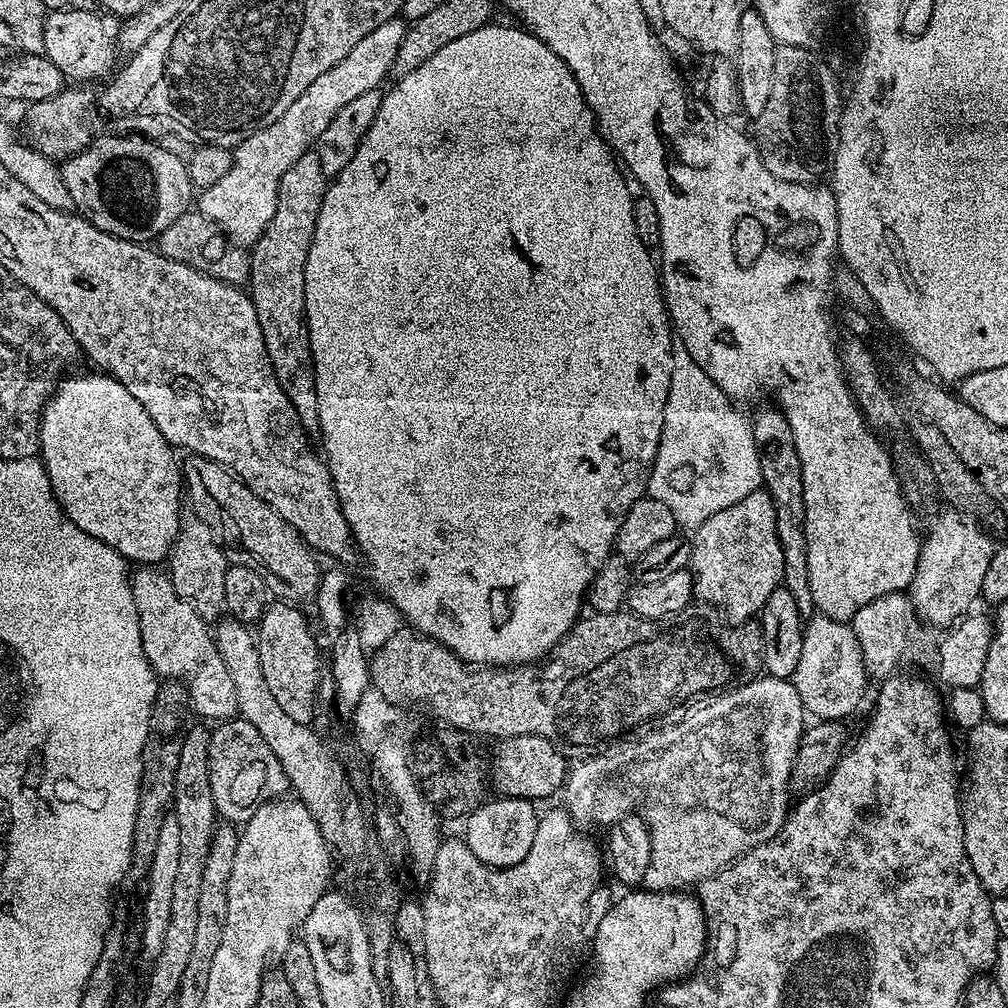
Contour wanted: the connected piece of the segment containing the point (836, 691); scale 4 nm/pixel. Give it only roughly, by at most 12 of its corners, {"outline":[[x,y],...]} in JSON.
{"outline":[[813,615],[791,678],[817,721],[844,720],[868,675],[851,625]]}

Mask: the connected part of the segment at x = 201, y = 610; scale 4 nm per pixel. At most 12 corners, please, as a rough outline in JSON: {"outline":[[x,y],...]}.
{"outline":[[185,519],[166,561],[206,622],[224,610],[230,560],[206,522]]}

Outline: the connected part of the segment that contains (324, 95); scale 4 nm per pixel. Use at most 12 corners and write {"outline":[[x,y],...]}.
{"outline":[[403,19],[370,30],[270,126],[236,145],[198,211],[262,238],[282,174],[334,114],[389,79]]}

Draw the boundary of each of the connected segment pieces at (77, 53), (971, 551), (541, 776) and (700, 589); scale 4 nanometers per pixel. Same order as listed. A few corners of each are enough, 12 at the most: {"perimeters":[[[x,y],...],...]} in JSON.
{"perimeters":[[[88,8],[44,18],[43,55],[69,81],[107,77],[113,37]],[[944,511],[923,537],[906,595],[952,626],[981,599],[994,540]],[[534,734],[495,741],[490,788],[541,802],[569,761]],[[768,492],[691,533],[695,597],[759,615],[785,562]]]}

